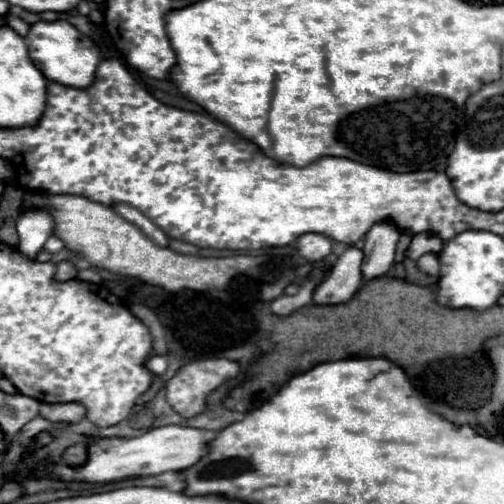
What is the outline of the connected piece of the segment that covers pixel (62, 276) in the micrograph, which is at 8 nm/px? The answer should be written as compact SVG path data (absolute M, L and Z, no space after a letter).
M61 261L57 265L57 275L55 279L59 281L67 281L67 279L75 279L77 277L77 267L71 263L71 261Z

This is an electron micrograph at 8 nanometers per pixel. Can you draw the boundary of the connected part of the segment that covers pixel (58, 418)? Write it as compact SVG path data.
M41 403L41 411L39 411L45 419L49 419L51 423L79 423L85 413L87 407L83 403Z

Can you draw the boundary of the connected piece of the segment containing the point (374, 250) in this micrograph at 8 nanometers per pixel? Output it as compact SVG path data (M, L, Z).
M391 221L377 223L369 229L363 245L365 261L361 265L361 273L365 281L371 281L373 277L381 277L391 269L397 241L399 241L399 231Z

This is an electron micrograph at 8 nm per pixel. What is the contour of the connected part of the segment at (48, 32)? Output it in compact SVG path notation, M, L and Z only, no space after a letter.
M67 21L33 23L27 35L27 43L29 43L29 55L33 63L45 75L47 81L75 87L75 89L87 89L89 85L93 85L95 71L101 61L101 53L87 35L83 39L83 35Z

